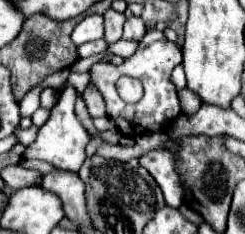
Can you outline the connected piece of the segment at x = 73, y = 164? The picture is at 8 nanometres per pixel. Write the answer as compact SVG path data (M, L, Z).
M67 84L67 88L59 94L57 104L53 106L49 120L39 128L35 142L31 146L27 146L23 158L45 160L45 162L49 162L49 164L53 164L55 168L61 168L61 170L71 170L71 172L79 170L79 166L85 160L85 146L87 146L91 136L85 130L85 126L79 122L79 118L75 116L75 100L77 100L75 88Z

